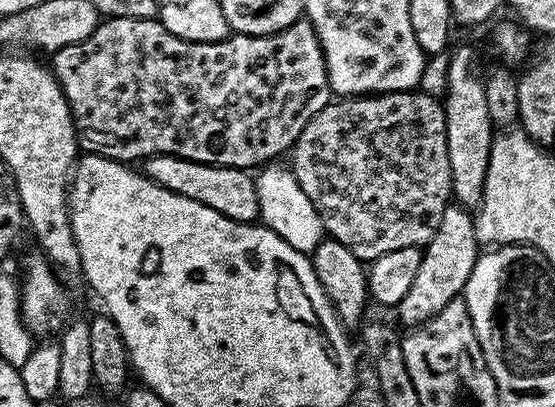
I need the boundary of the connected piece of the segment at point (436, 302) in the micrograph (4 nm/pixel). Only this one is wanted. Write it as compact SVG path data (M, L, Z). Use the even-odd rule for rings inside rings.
M450 203L446 211L442 211L442 223L434 231L434 239L430 239L422 249L422 263L418 267L418 275L400 300L398 312L400 321L407 327L423 325L436 317L446 303L463 294L466 279L470 279L470 271L474 271L474 263L482 252L482 246L476 239L476 223L469 210Z

